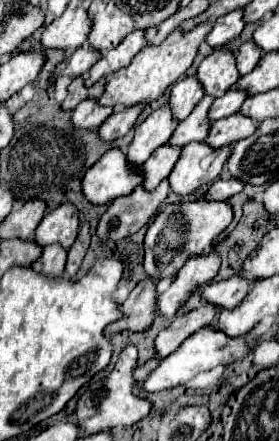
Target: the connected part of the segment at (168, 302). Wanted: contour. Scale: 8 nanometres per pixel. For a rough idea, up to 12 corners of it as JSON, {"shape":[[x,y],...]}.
{"shape":[[217,250],[189,258],[157,308],[175,316],[221,266]]}

